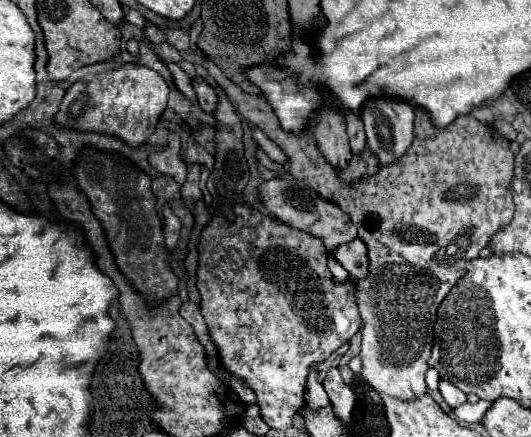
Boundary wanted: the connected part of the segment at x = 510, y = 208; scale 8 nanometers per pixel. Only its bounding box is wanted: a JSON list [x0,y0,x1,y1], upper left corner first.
[204,58,514,400]

